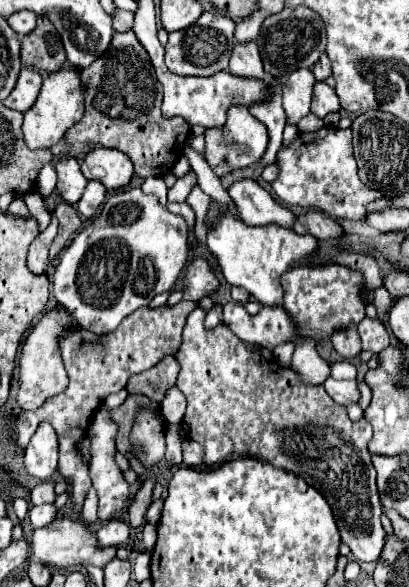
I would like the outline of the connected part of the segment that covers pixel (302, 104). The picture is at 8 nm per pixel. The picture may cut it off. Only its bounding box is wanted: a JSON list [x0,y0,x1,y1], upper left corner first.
[282,68,316,124]

